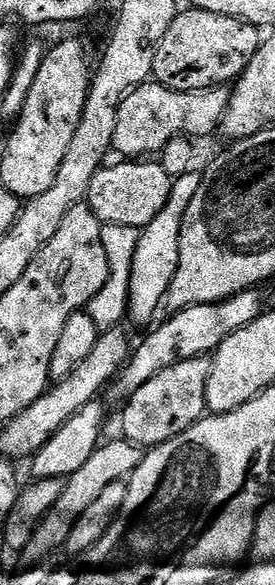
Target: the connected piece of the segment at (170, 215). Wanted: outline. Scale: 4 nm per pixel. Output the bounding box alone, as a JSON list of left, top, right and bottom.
[128,169,203,325]

